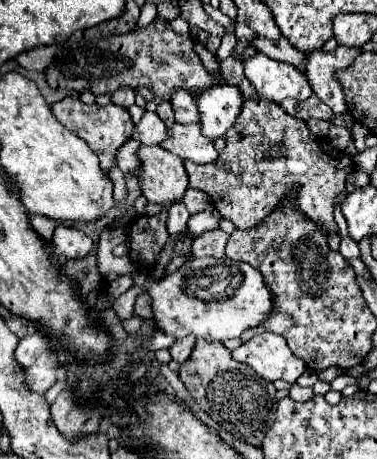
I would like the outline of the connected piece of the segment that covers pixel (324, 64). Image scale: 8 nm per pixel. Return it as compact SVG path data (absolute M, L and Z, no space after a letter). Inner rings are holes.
M337 46L333 52L315 50L307 56L307 78L313 92L331 106L335 114L345 112L345 92L337 80L337 72L345 70L353 64L353 60L361 54L357 48Z

